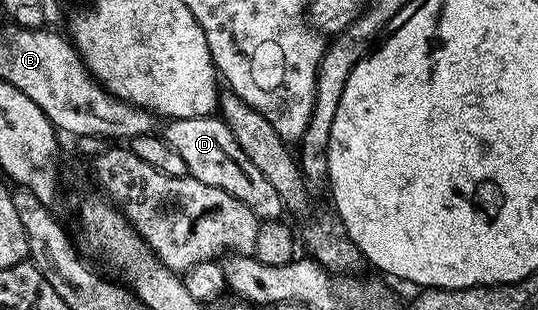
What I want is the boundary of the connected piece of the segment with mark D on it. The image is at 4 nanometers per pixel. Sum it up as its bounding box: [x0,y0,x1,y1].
[162,116,285,219]

